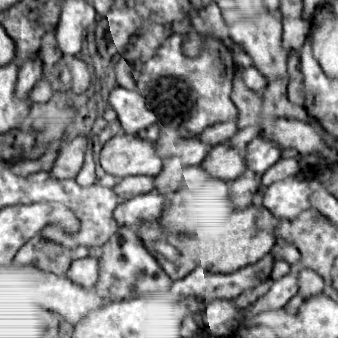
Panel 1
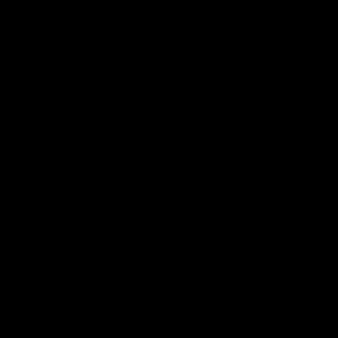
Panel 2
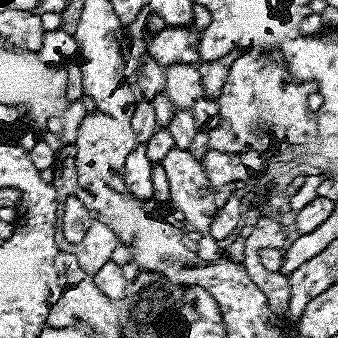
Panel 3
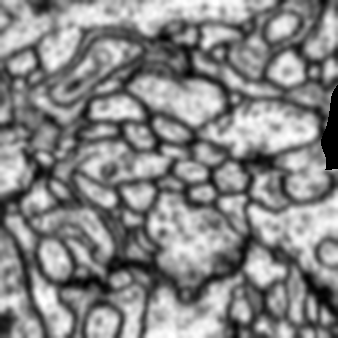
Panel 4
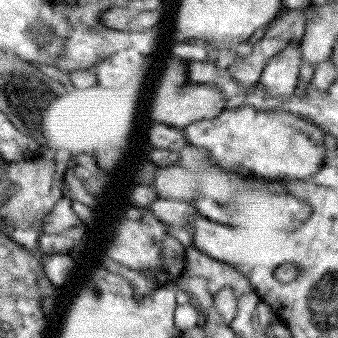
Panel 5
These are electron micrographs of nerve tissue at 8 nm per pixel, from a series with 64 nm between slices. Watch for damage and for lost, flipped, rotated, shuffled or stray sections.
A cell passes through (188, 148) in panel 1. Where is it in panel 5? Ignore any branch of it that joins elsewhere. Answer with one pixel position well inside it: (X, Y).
(142, 196)

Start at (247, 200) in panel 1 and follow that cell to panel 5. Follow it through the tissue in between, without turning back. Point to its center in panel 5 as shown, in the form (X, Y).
(194, 159)

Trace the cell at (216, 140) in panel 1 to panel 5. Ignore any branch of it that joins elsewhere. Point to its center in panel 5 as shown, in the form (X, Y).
(177, 215)

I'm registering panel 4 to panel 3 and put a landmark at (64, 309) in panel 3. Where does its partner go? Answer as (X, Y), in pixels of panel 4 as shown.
(4, 11)

